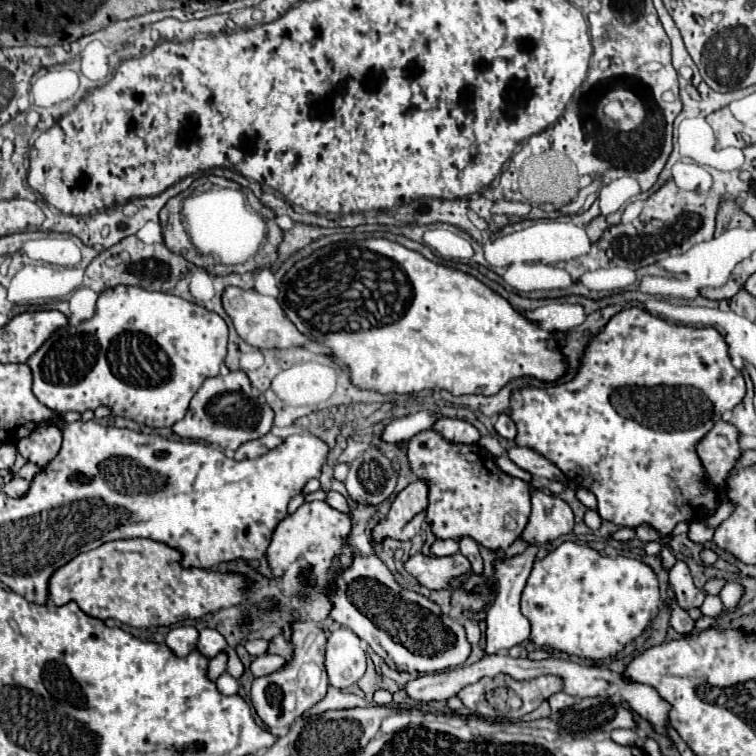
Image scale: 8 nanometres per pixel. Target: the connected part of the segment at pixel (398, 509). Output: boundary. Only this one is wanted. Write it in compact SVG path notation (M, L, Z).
M415 479L391 503L391 509L383 521L379 521L371 531L371 543L379 545L387 537L407 541L415 533L419 533L425 521L427 509L427 483L423 479Z

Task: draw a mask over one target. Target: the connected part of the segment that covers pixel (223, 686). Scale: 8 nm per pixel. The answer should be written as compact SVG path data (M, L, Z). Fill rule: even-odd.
M223 673L219 679L217 679L217 687L223 695L235 695L237 689L239 689L239 683L237 679L233 679L229 673Z

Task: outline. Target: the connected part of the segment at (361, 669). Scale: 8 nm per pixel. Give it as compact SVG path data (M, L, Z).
M341 627L327 637L325 645L325 669L329 683L337 689L345 689L359 681L365 673L365 651L359 645L359 637Z

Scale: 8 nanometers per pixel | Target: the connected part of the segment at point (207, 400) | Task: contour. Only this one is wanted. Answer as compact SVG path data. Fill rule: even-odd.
M229 371L229 375L209 377L203 381L201 389L189 403L187 415L173 425L173 431L183 439L219 443L223 449L235 451L241 443L249 439L259 439L269 433L273 425L273 409L269 405L261 405L253 397L253 387L249 383L247 373Z

